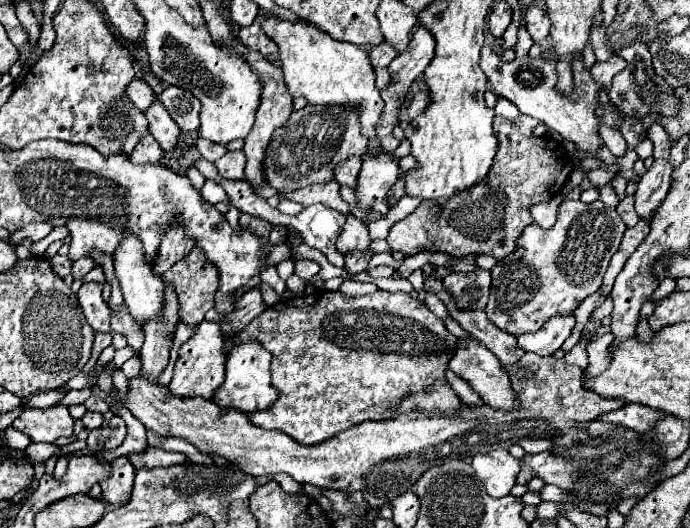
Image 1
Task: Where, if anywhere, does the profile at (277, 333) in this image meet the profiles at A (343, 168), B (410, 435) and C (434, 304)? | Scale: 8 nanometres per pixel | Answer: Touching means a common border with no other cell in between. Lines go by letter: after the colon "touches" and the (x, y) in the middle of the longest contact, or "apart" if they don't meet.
A: apart
B: touches (347, 428)
C: touches (433, 312)

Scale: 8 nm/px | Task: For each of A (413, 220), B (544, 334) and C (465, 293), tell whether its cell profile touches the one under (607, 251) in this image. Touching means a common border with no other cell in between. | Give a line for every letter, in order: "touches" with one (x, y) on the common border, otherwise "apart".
A: touches (516, 240)
B: touches (541, 326)
C: touches (489, 289)

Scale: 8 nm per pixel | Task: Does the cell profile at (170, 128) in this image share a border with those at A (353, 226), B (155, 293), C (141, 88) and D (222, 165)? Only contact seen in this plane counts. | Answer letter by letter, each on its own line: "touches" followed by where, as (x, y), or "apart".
A: apart
B: apart
C: touches (151, 106)
D: apart

